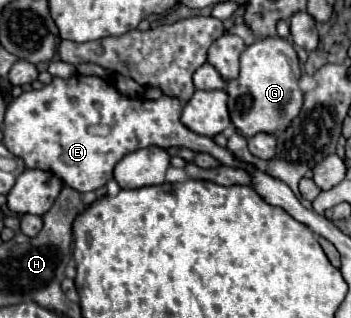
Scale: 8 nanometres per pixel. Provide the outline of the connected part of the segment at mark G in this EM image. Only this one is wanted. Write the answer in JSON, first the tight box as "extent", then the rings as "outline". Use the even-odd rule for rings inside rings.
{"extent":[226,38,304,138],"outline":[[[264,38],[254,42],[240,56],[240,76],[236,80],[230,80],[226,86],[232,124],[246,138],[252,138],[260,132],[272,136],[286,132],[286,128],[300,114],[304,104],[304,94],[298,86],[298,80],[300,62],[288,40]]]}

